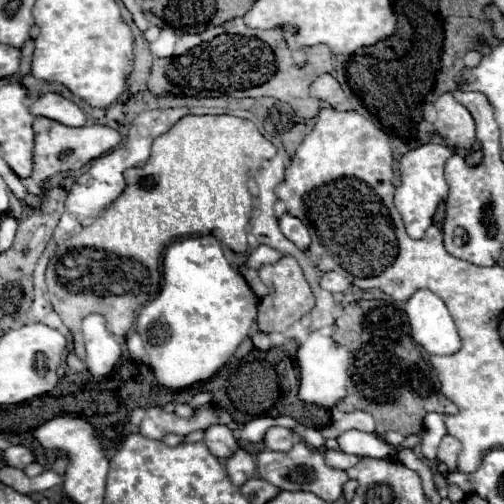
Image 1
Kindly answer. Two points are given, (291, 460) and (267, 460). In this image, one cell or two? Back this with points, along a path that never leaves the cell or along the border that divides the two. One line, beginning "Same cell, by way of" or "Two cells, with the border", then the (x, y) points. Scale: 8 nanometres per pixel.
Same cell, by way of (278, 457)

